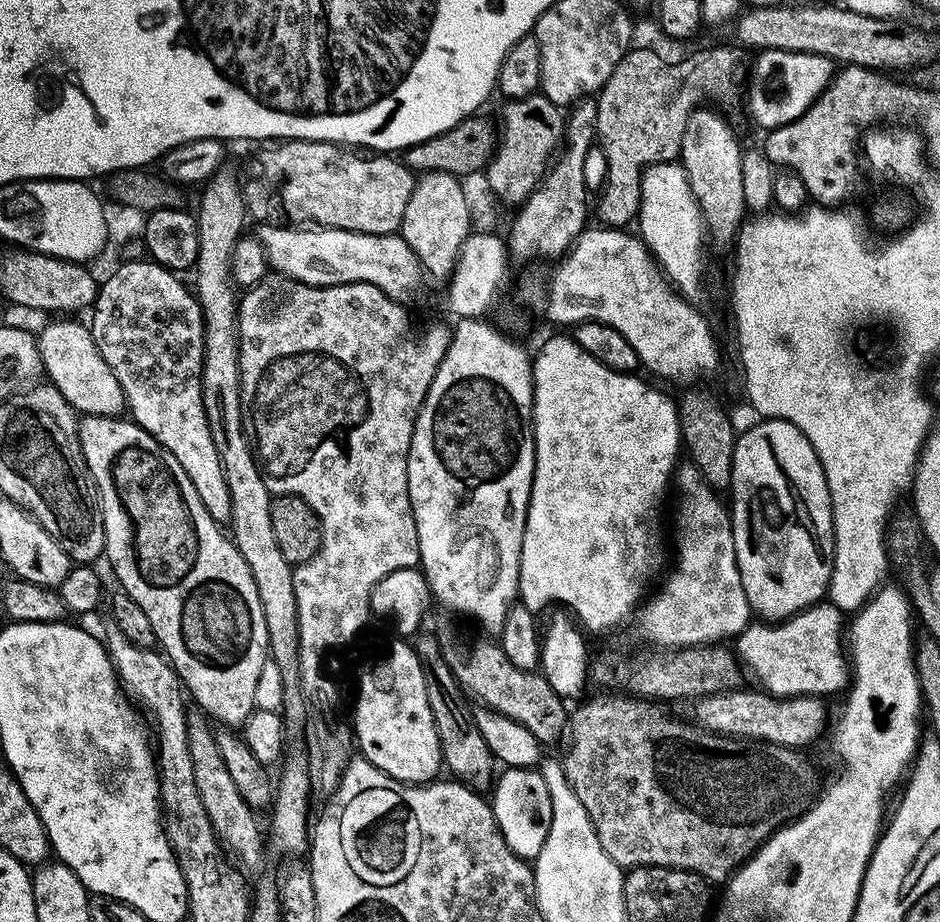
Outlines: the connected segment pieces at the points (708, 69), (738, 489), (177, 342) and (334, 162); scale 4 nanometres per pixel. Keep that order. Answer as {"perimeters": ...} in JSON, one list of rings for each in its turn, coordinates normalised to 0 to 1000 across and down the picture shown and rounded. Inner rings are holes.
{"perimeters":[[[[779,48],[749,52],[720,69],[705,65],[689,52],[673,50],[662,67],[653,72],[653,80],[645,85],[633,105],[634,152],[645,167],[647,181],[643,202],[636,208],[638,218],[632,221],[632,234],[638,238],[635,240],[639,244],[667,248],[668,242],[680,235],[681,195],[686,182],[722,170],[730,132],[734,132],[734,124],[750,110],[761,111],[767,118],[783,117],[786,113],[788,116],[789,101],[798,81],[798,61],[790,51]]],[[[810,454],[809,460],[801,462],[797,469],[788,467],[783,474],[781,488],[781,510],[779,511],[779,528],[777,530],[777,559],[779,562],[779,578],[781,579],[781,597],[785,605],[785,618],[789,623],[789,636],[794,640],[795,658],[805,664],[813,675],[829,675],[840,668],[848,668],[864,655],[873,654],[881,645],[881,632],[885,626],[887,610],[887,570],[885,569],[885,541],[879,523],[879,514],[874,510],[874,501],[862,484],[862,479],[840,458],[835,456]]],[[[136,280],[132,284],[133,286],[129,291],[120,293],[119,300],[115,304],[116,309],[107,307],[101,318],[100,333],[97,335],[97,338],[99,337],[98,349],[96,348],[98,367],[101,369],[109,388],[117,397],[117,401],[121,403],[123,412],[128,415],[133,439],[139,454],[144,456],[149,464],[155,466],[179,490],[189,497],[189,505],[194,505],[194,510],[198,510],[198,518],[202,518],[206,531],[211,531],[211,540],[215,540],[215,549],[219,549],[219,553],[223,553],[223,562],[228,562],[231,568],[235,570],[241,569],[247,563],[244,528],[240,527],[240,514],[236,510],[236,497],[232,497],[232,488],[228,484],[227,473],[223,471],[222,456],[219,453],[218,440],[214,436],[214,423],[212,421],[213,411],[215,410],[215,397],[217,396],[217,338],[213,335],[213,330],[207,323],[205,313],[201,309],[199,312],[194,305],[187,304],[189,299],[186,294],[157,280]]],[[[303,152],[278,161],[257,187],[263,229],[277,241],[299,226],[311,241],[399,256],[424,253],[432,221],[445,196],[429,172],[417,167],[378,169],[378,164],[345,152]]]]}

